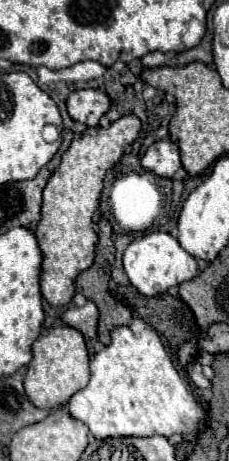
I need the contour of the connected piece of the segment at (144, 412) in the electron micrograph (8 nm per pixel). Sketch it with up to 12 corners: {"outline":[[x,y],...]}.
{"outline":[[110,332],[66,404],[94,438],[186,434],[204,408],[158,332]]}

